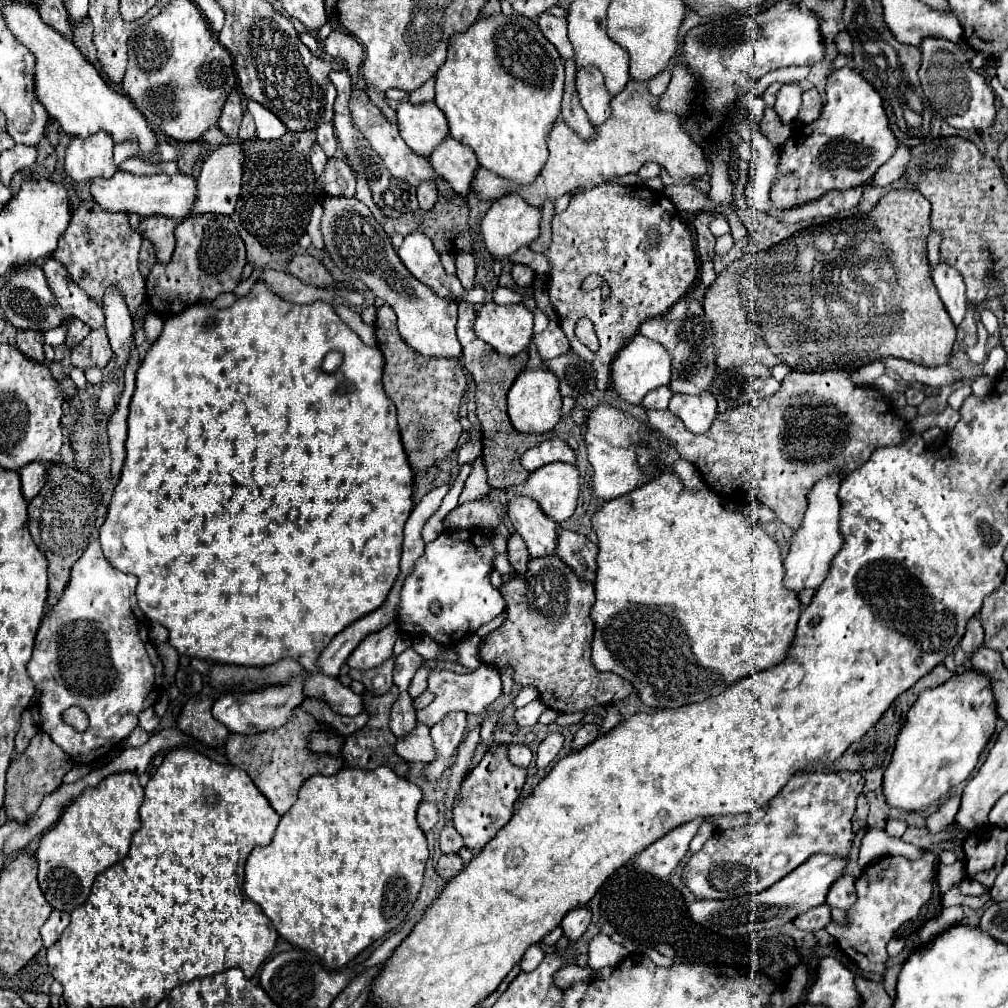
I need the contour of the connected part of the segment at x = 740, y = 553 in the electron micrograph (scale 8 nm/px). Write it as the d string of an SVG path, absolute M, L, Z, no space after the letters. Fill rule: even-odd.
M664 471L652 481L634 489L632 493L602 503L600 509L592 515L592 529L598 537L598 557L596 557L598 573L594 581L596 601L590 609L590 617L596 627L594 641L592 641L592 659L594 665L600 667L600 671L612 671L628 679L638 691L642 703L656 709L670 709L670 707L682 707L688 703L704 701L708 697L720 695L726 687L730 687L738 679L770 669L778 665L780 659L784 659L796 635L796 623L800 619L800 601L798 601L798 593L786 589L782 583L784 565L782 565L780 545L740 513L730 513L722 509L718 495L714 495L714 491L710 489L686 491L676 473Z

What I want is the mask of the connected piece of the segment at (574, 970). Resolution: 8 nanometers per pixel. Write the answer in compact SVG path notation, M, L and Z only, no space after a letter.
M564 965L564 967L560 967L560 969L554 973L552 983L554 983L556 987L566 989L566 987L570 987L570 985L576 983L576 981L590 981L590 979L594 979L594 977L596 977L596 973L594 973L590 967Z

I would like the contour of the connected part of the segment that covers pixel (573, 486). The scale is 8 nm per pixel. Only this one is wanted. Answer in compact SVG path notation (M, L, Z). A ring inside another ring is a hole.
M552 463L540 467L538 471L530 473L530 479L518 487L510 487L510 495L530 495L536 499L546 515L552 521L562 523L572 517L580 483L578 483L578 469L568 463Z

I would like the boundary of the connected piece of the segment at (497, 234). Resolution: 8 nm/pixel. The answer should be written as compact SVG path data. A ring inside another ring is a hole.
M504 195L502 199L496 199L492 207L486 211L486 215L480 221L480 233L486 243L486 249L494 257L510 257L516 249L530 245L534 235L540 231L540 209L530 207L520 195Z

